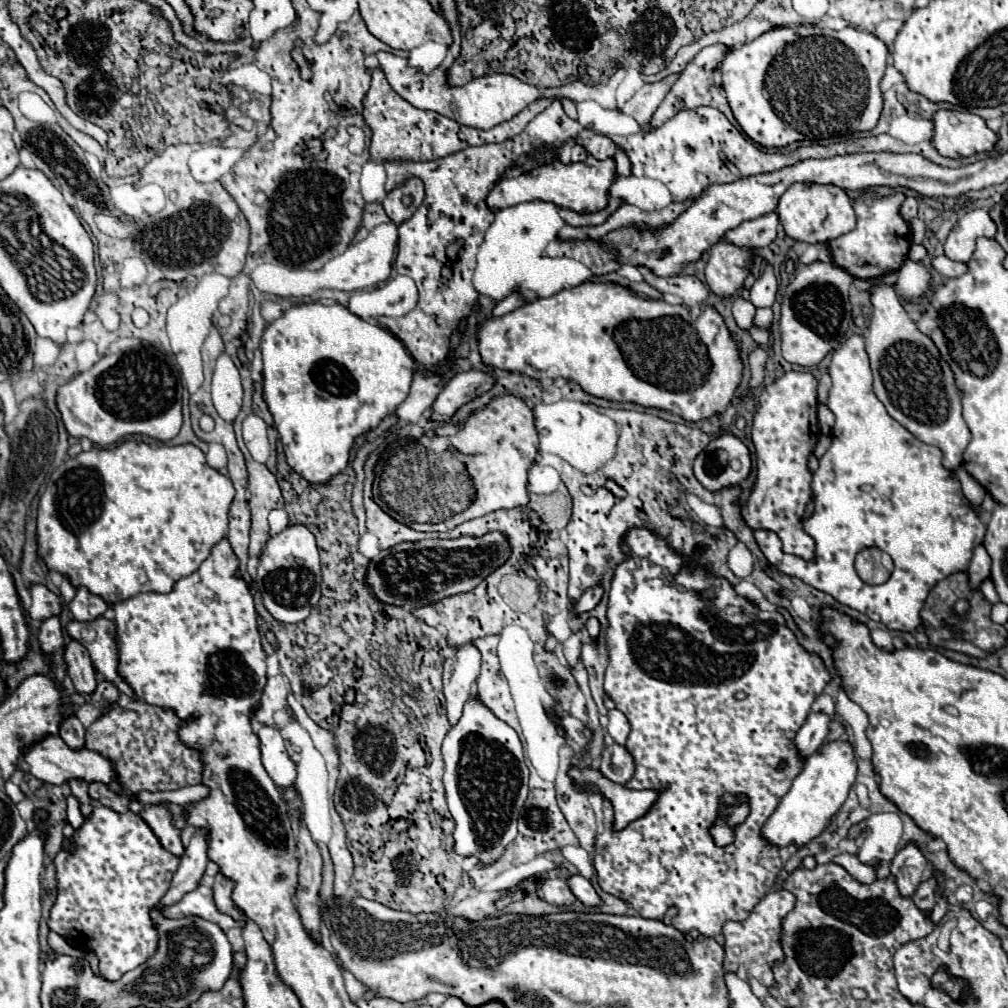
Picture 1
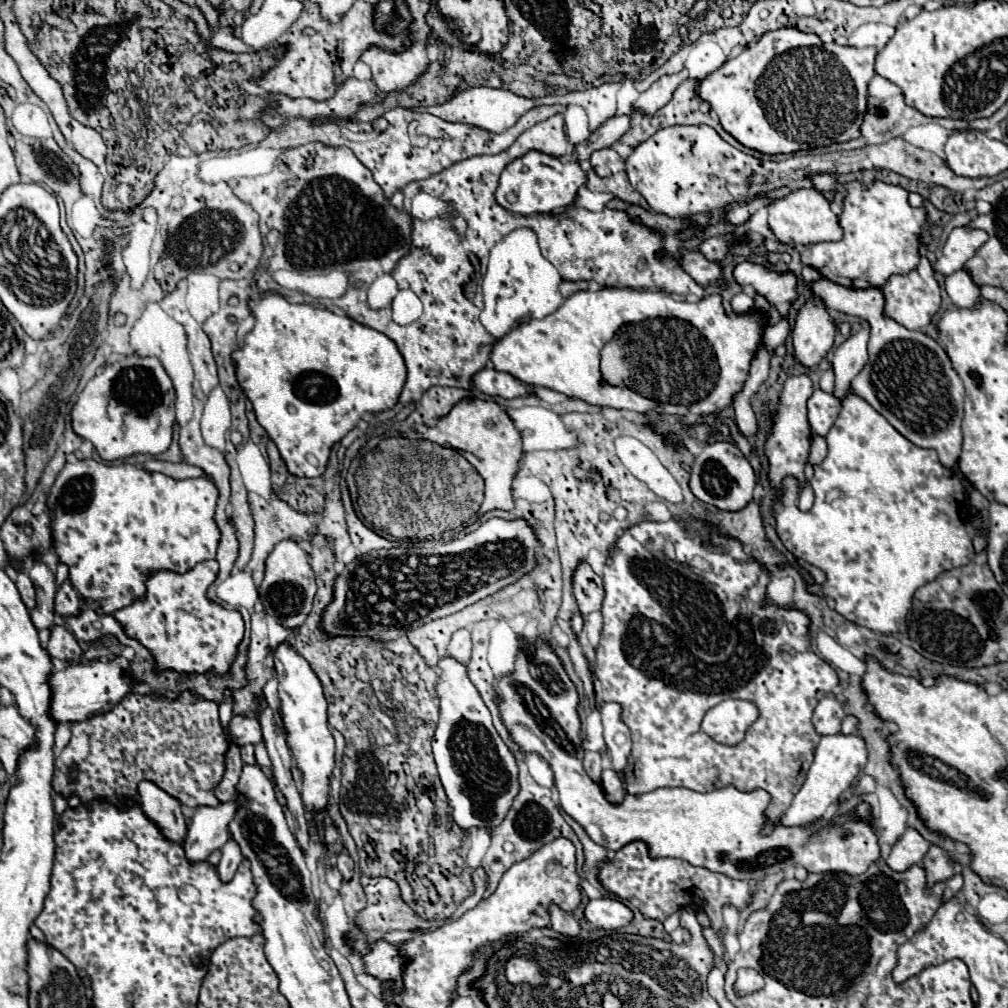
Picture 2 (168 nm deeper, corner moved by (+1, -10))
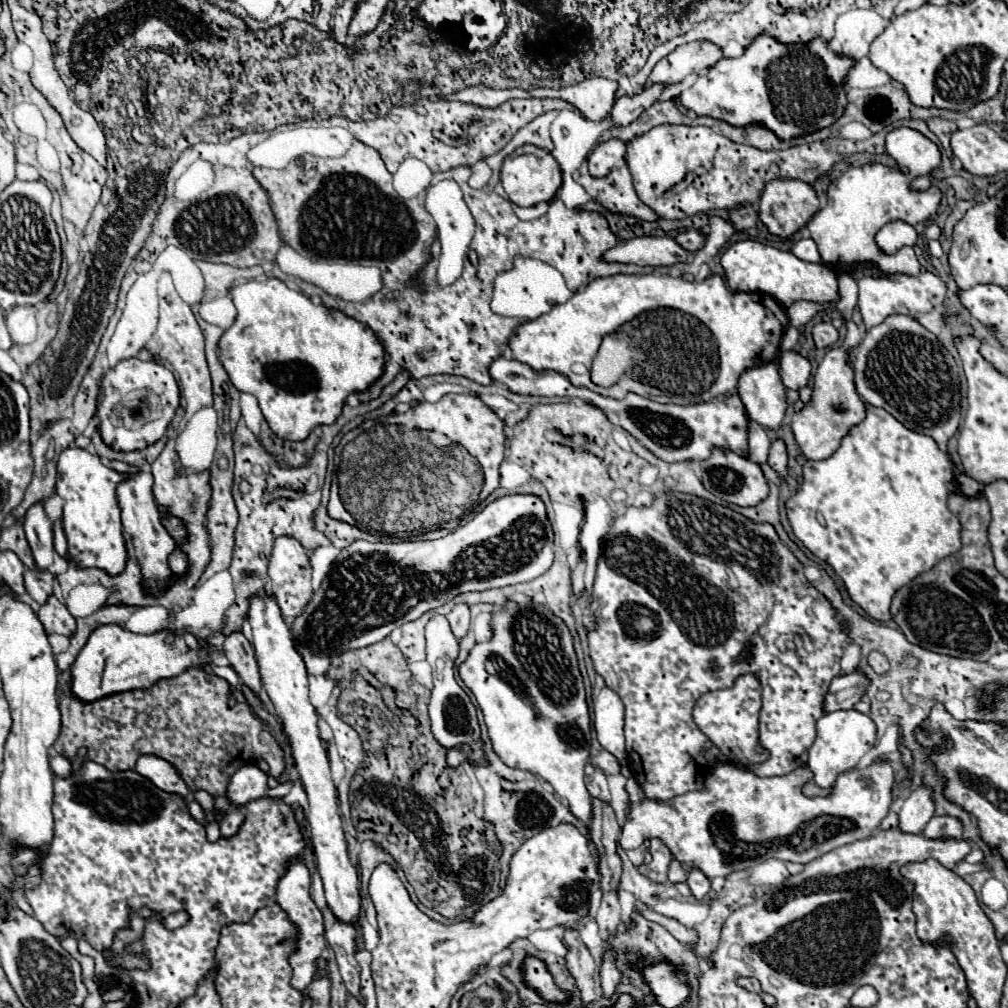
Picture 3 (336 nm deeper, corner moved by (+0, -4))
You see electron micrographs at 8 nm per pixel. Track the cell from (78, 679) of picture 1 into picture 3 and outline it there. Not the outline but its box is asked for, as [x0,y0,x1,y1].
[37,596,75,636]

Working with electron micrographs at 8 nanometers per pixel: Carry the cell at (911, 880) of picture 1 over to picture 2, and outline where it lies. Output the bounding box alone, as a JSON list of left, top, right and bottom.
[886,828,928,872]

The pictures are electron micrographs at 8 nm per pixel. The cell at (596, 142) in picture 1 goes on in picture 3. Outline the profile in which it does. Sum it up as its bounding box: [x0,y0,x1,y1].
[587,138,625,178]

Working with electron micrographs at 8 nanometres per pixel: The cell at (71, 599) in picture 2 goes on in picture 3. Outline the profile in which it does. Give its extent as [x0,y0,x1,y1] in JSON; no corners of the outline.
[23,570,53,604]

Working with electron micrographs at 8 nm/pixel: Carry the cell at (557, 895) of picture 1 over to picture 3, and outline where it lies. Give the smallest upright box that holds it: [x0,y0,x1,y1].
[563,928,599,1006]

